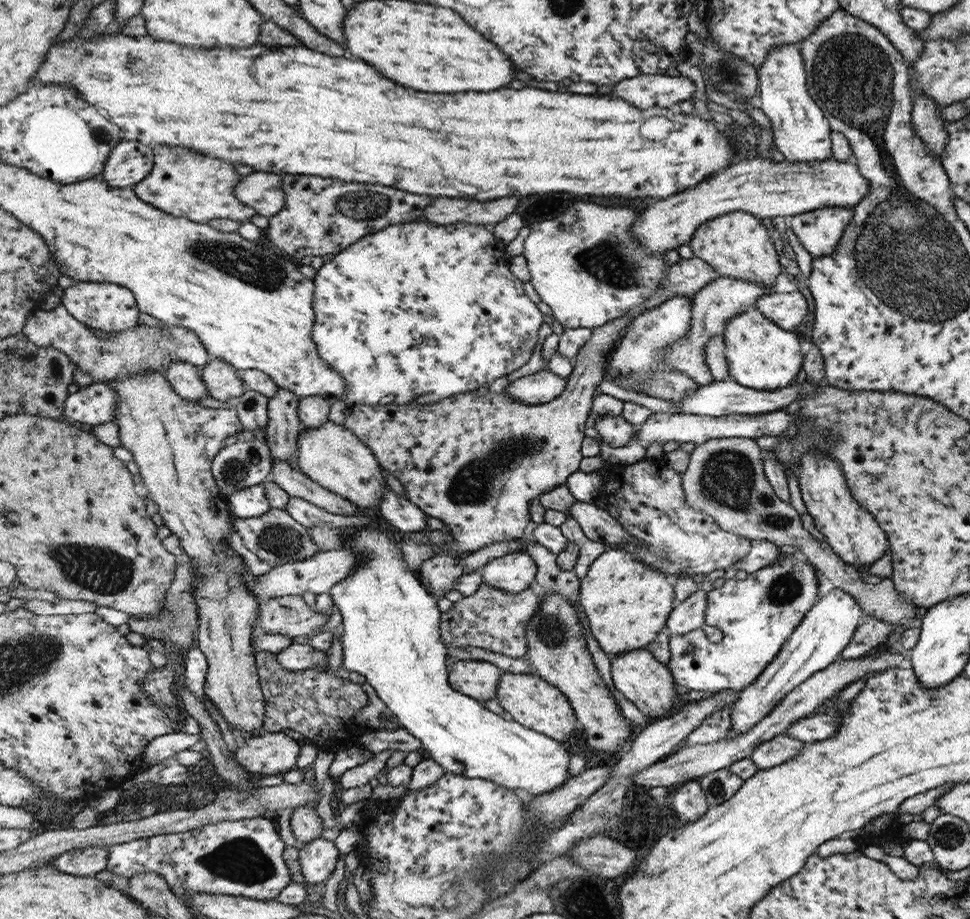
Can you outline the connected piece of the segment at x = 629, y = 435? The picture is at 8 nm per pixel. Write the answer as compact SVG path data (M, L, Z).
M621 414L597 417L594 430L613 447L630 444L638 434L638 426L628 423Z

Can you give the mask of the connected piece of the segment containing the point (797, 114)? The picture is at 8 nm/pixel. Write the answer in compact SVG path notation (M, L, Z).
M798 44L772 47L760 68L760 94L757 106L771 120L776 147L790 162L825 161L834 155L830 121L807 88L807 72Z

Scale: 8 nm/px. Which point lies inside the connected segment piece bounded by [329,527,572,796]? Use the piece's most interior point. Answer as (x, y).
(392, 636)

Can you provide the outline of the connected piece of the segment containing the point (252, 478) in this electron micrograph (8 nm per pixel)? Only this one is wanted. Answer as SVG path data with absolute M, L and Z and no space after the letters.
M262 438L243 440L226 446L215 456L211 471L224 496L243 488L264 484L273 461L270 446Z

